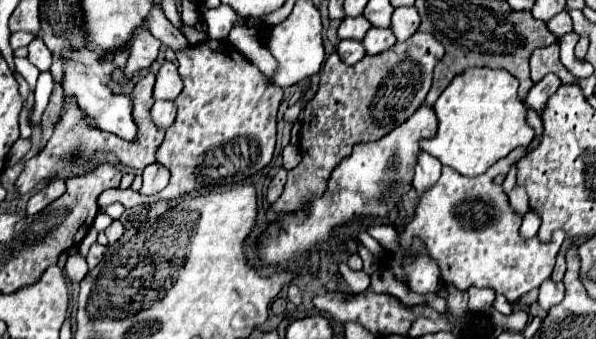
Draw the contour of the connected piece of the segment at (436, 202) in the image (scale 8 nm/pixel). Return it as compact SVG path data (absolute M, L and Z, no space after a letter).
M522 146L512 150L506 158L498 160L484 174L474 178L456 174L450 166L444 166L440 180L418 200L414 220L400 234L402 250L410 246L414 236L420 236L426 242L430 256L438 260L444 282L452 282L458 290L488 286L494 288L496 294L504 294L510 302L516 302L522 294L548 280L556 254L564 242L564 232L558 230L548 242L540 242L538 238L522 240L518 236L522 218L510 210L508 196L492 182L496 174L508 172L520 154L526 154L526 150L528 148Z

